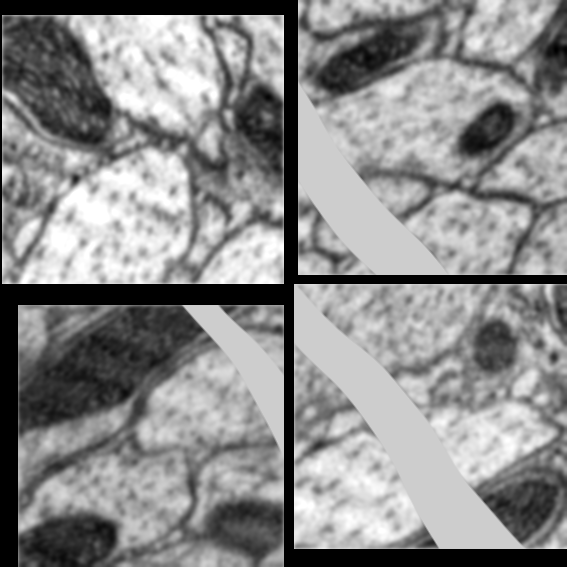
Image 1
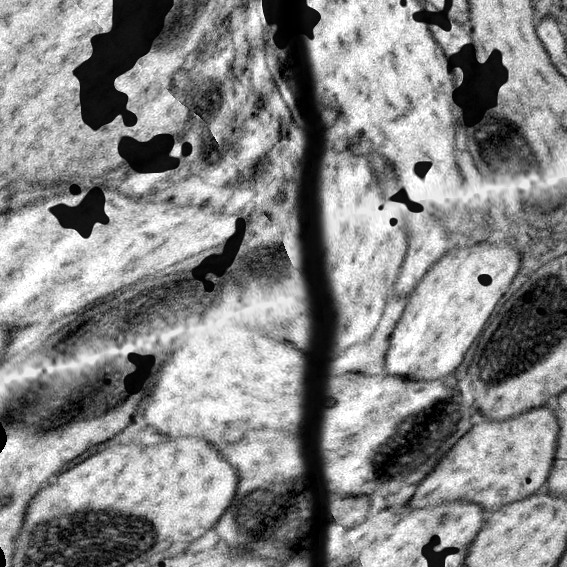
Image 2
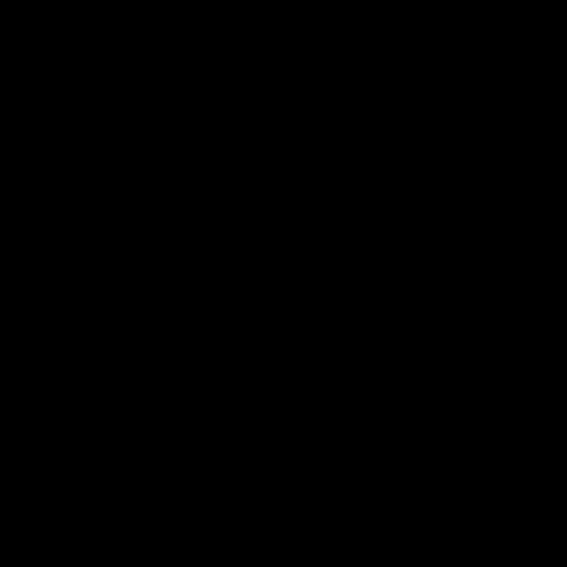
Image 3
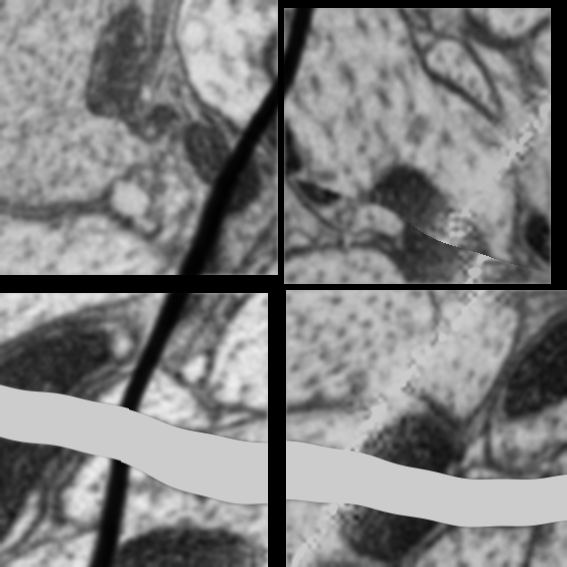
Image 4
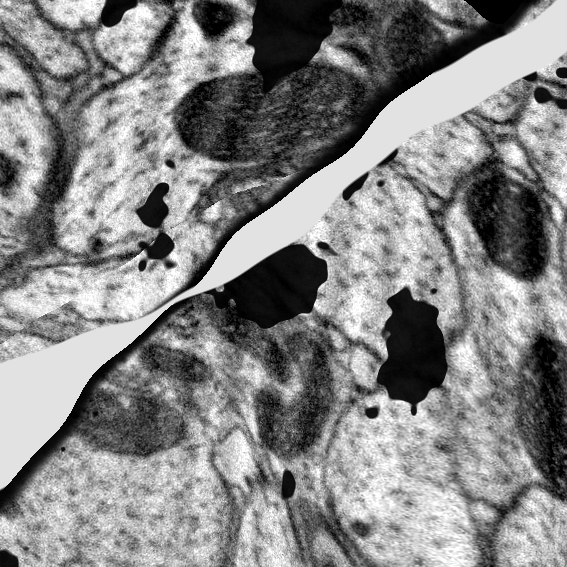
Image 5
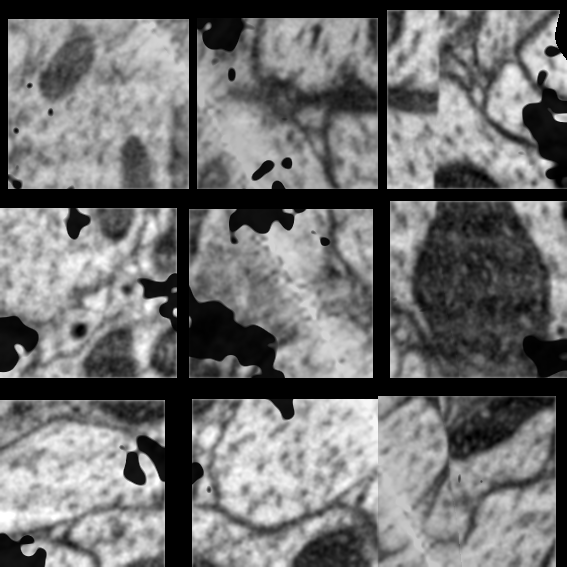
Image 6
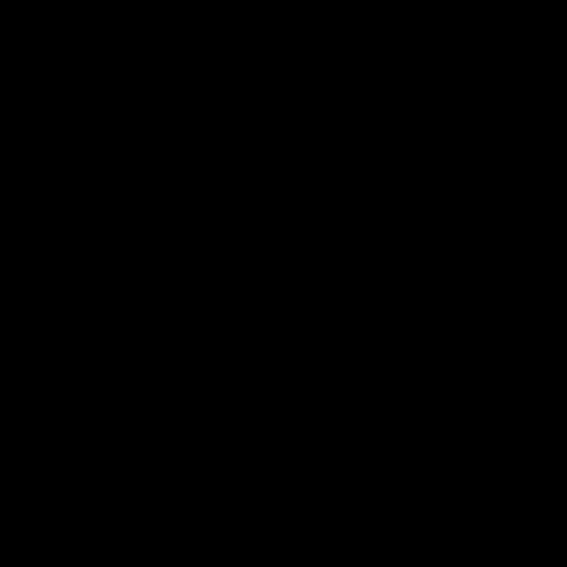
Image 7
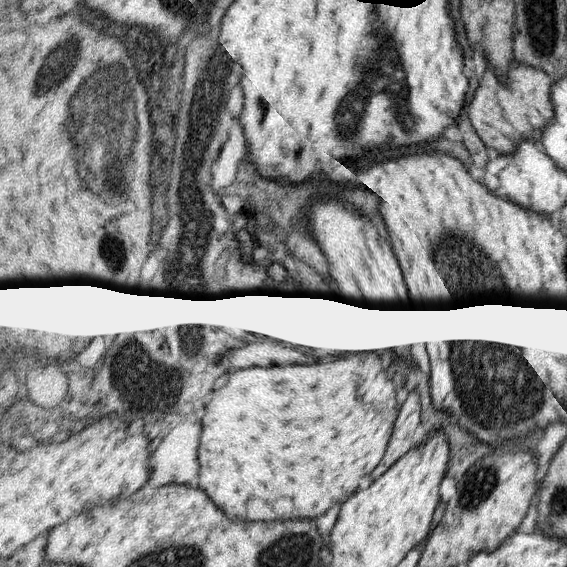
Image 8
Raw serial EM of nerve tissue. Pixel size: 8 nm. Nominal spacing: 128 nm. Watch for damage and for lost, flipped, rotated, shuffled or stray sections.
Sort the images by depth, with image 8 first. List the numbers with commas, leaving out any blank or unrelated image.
8, 6, 5, 4, 2, 1

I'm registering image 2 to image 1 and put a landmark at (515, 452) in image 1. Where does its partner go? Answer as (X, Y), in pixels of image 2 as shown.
(224, 229)

